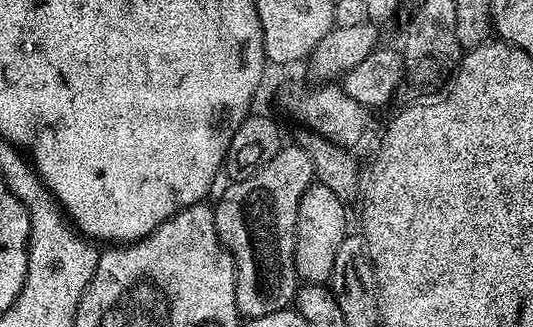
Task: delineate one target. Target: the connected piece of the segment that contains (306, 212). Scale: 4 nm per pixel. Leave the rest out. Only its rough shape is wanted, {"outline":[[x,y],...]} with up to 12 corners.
{"outline":[[319,182],[299,201],[295,269],[329,283],[346,204]]}

